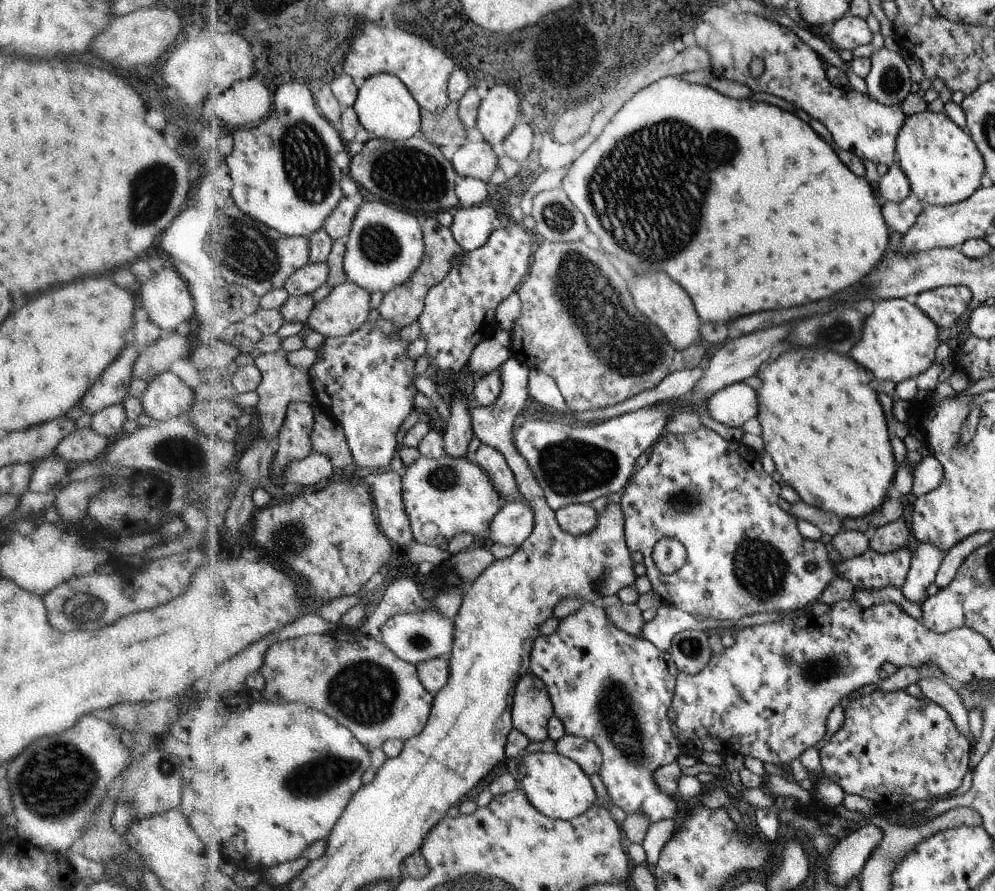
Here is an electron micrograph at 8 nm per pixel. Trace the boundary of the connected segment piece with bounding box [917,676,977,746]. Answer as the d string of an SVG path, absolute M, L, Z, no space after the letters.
M932 676L920 679L917 684L926 699L934 701L936 704L943 706L944 710L950 712L956 726L975 746L977 741L974 741L973 736L969 733L967 708L964 706L958 691L954 691L954 688L944 679Z

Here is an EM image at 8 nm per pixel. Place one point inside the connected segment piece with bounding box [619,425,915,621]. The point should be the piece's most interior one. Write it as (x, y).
(745, 555)

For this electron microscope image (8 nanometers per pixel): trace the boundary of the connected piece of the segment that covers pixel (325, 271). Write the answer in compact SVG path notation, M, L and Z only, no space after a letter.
M329 262L310 263L308 266L297 270L285 286L291 296L314 294L329 282L331 268Z

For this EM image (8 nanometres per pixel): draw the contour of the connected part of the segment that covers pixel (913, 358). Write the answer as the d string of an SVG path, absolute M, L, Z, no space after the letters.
M880 299L873 306L874 311L865 318L863 336L851 350L850 357L869 370L876 383L892 381L898 384L916 379L934 362L934 352L942 343L939 326L906 299Z

